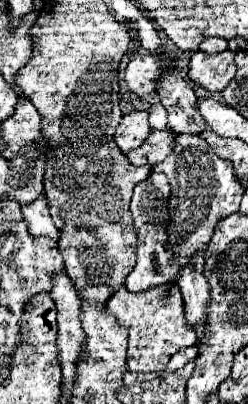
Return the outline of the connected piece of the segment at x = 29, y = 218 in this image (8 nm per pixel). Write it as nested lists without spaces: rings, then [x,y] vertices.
[[[44,195],[40,199],[36,199],[36,203],[24,205],[22,213],[24,213],[24,221],[28,223],[30,235],[44,235],[44,237],[50,237],[54,241],[60,239],[60,231],[52,223],[52,217],[48,213],[48,205],[46,205]]]

